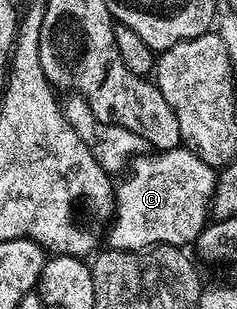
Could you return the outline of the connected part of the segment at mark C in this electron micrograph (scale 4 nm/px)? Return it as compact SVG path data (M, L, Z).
M176 147L173 150L165 150L161 152L149 152L141 154L132 159L127 167L124 179L120 183L116 182L114 186L114 203L116 202L116 219L112 222L112 227L108 230L107 245L113 250L147 250L154 246L178 246L181 248L195 243L196 237L203 232L206 223L210 218L210 203L212 200L212 192L216 187L217 171L213 167L207 166L200 157L190 150L183 147Z

